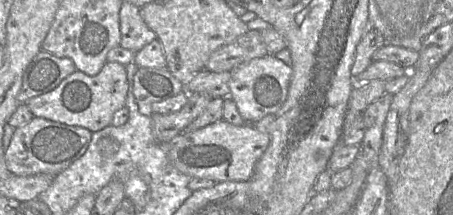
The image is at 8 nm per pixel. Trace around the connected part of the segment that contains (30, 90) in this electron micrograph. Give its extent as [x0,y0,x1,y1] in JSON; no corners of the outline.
[18,49,76,103]

